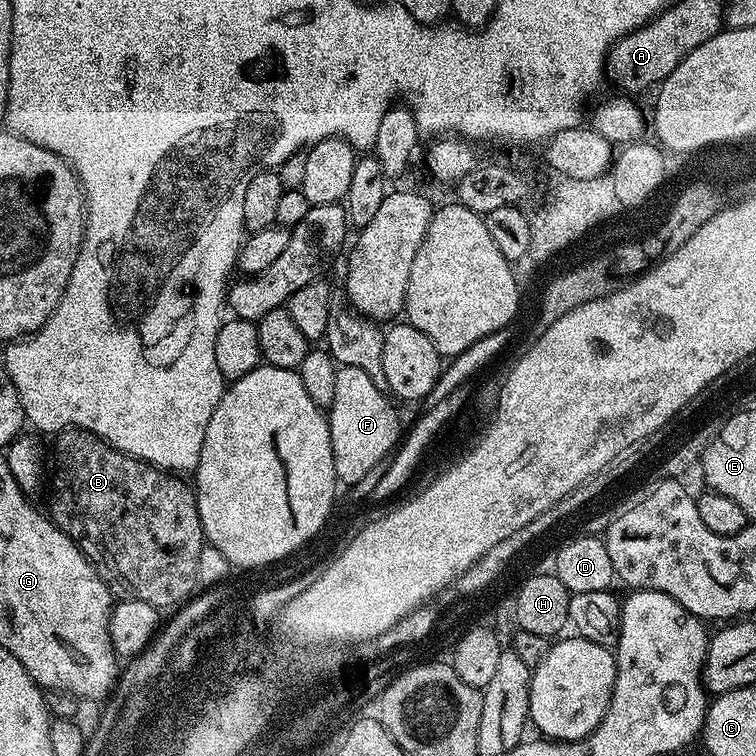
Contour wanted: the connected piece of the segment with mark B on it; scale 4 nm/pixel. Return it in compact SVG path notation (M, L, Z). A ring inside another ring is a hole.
M67 428L55 437L56 445L50 448L50 484L52 489L48 492L47 515L57 526L63 530L78 547L83 550L85 556L96 565L96 573L103 578L112 589L113 593L123 594L127 599L138 602L150 602L157 610L165 610L171 604L180 606L185 603L197 591L198 577L200 575L200 559L202 550L206 547L202 522L196 505L196 494L191 483L179 475L166 472L163 468L155 468L144 460L134 458L122 450L107 444L102 438L98 438L93 432L87 432L81 428Z

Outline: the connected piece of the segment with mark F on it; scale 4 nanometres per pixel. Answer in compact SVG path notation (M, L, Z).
M337 367L334 402L326 415L330 426L334 470L341 485L351 486L361 481L374 466L393 455L402 440L400 416L395 406L389 393L378 390L378 386L374 386L373 380L364 371Z

